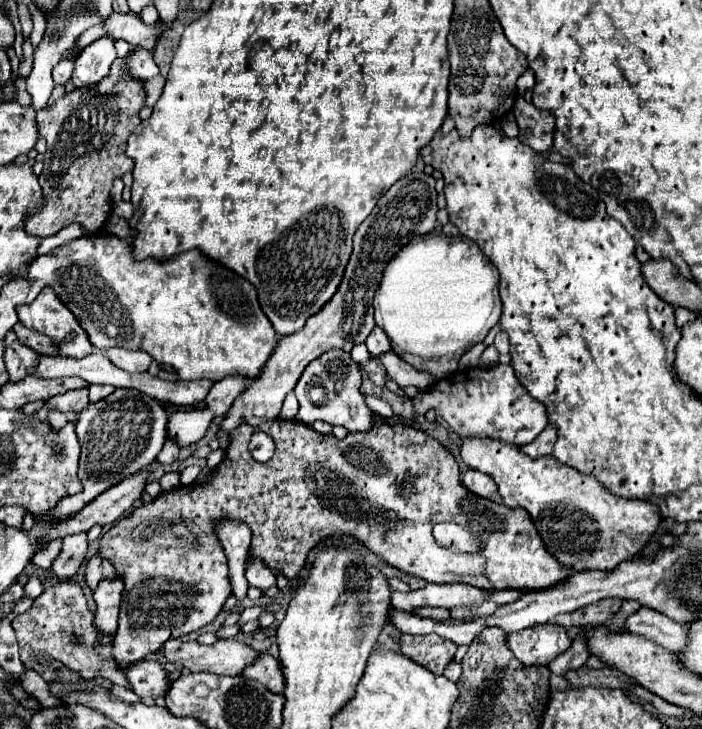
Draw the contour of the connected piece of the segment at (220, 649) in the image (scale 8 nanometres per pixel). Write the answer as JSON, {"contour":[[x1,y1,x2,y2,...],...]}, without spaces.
{"contour":[[218,640,214,646,184,642,176,652,164,652,164,656,170,664,178,664,190,672,236,676,244,670,244,664,256,656,256,650,238,640]]}

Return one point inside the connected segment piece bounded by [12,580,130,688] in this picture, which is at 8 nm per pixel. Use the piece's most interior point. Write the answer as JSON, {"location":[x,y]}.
{"location":[58,623]}

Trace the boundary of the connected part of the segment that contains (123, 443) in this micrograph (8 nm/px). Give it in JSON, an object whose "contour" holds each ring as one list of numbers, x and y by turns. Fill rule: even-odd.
{"contour":[[120,388,114,390,114,394,110,394,102,402,86,406,80,412,80,420,76,424,76,434,82,448,78,476,82,480,84,490,76,496,66,496,64,500,60,500,52,508,52,514,40,518,40,522,64,520,80,512,98,494,122,482,130,474,136,474,140,468,152,464,156,460,156,454,164,446,164,426,166,426,166,410,160,406,160,402,136,390]]}

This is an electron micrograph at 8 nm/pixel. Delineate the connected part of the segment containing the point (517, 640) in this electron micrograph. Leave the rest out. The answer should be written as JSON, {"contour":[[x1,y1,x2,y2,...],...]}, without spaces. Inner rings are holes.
{"contour":[[548,622,506,634,506,644,522,664,532,666,554,660,564,648,568,648,568,644,572,644,572,638,560,624]]}

